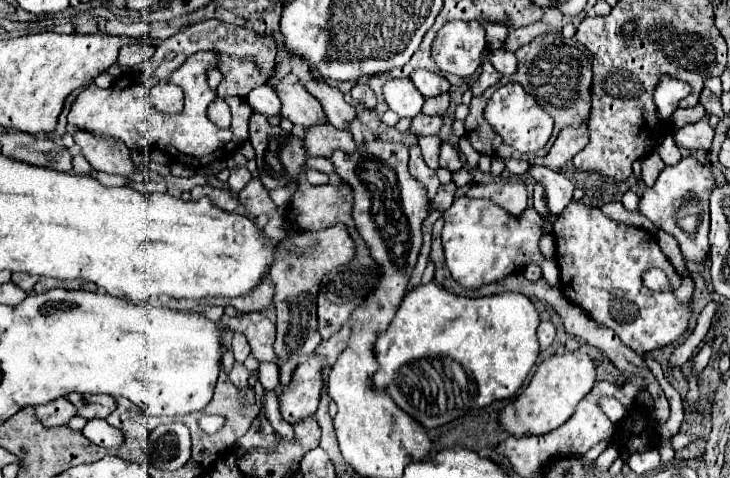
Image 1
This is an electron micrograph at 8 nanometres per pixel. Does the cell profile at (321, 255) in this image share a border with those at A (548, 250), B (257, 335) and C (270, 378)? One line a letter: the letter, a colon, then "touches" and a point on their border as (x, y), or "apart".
A: apart
B: touches (274, 340)
C: touches (278, 374)

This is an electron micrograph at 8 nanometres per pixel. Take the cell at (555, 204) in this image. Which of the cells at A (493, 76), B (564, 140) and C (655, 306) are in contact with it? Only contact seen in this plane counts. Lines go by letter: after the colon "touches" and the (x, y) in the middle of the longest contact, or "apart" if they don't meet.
A: apart
B: touches (547, 167)
C: touches (565, 206)

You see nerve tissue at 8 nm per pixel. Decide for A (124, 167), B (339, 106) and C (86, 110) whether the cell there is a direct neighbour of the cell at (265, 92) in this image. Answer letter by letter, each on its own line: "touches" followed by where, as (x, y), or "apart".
A: apart
B: apart
C: touches (249, 104)

